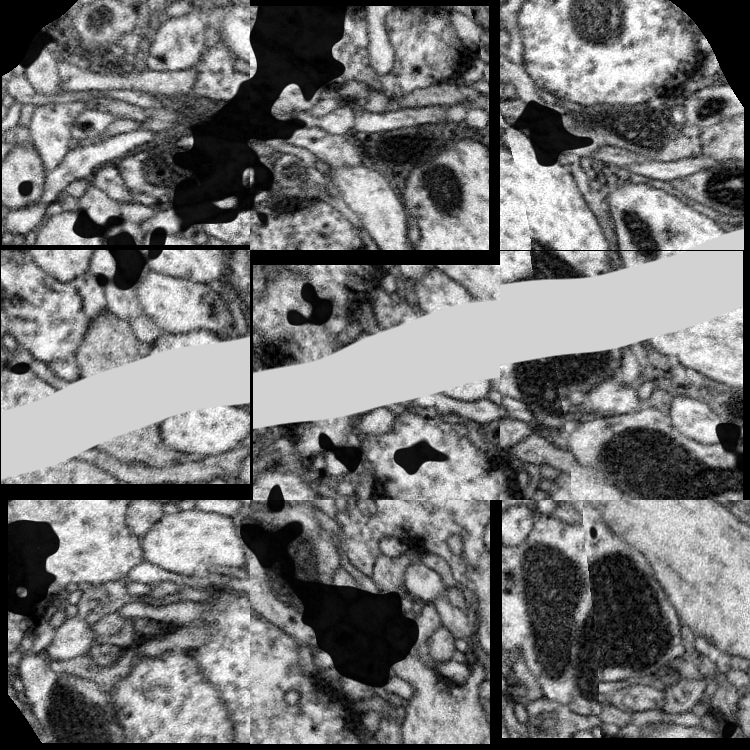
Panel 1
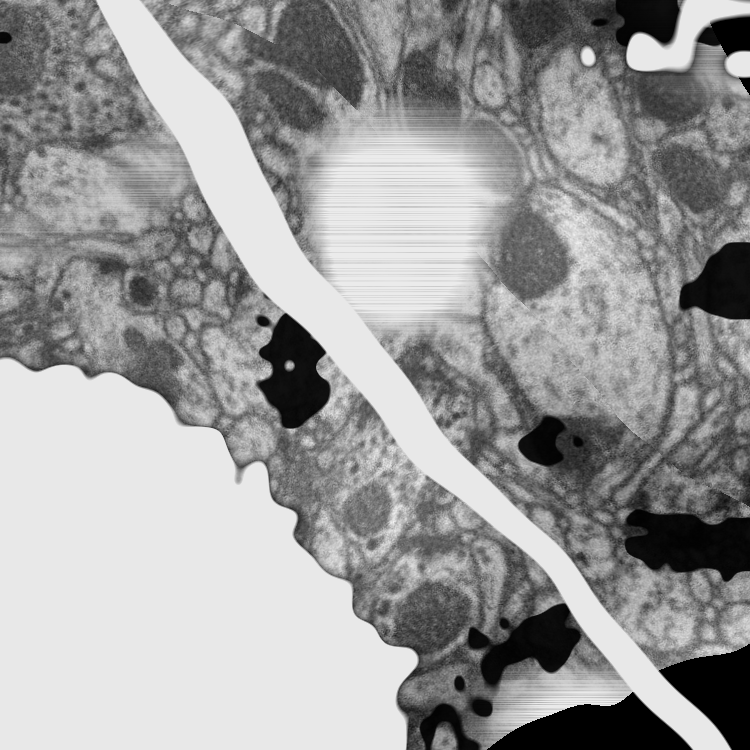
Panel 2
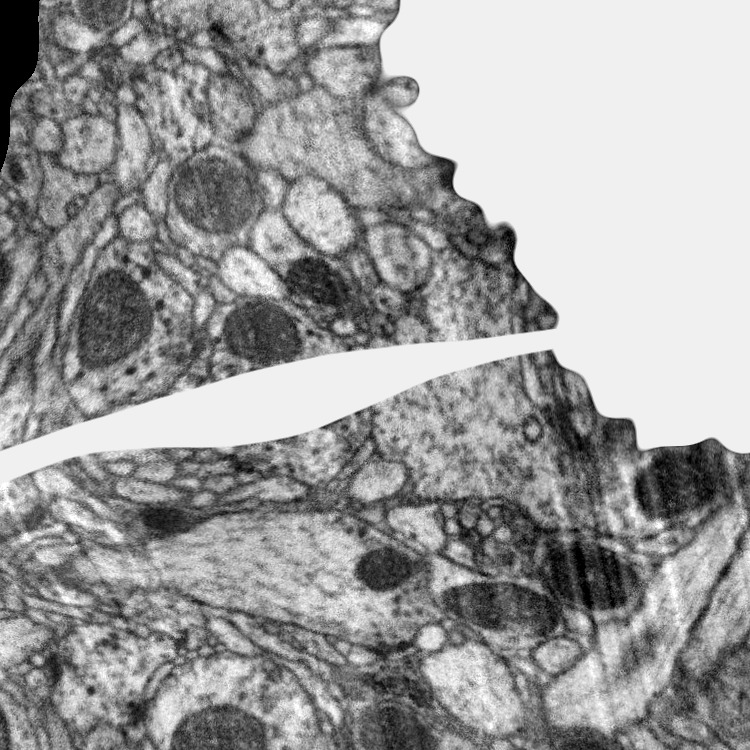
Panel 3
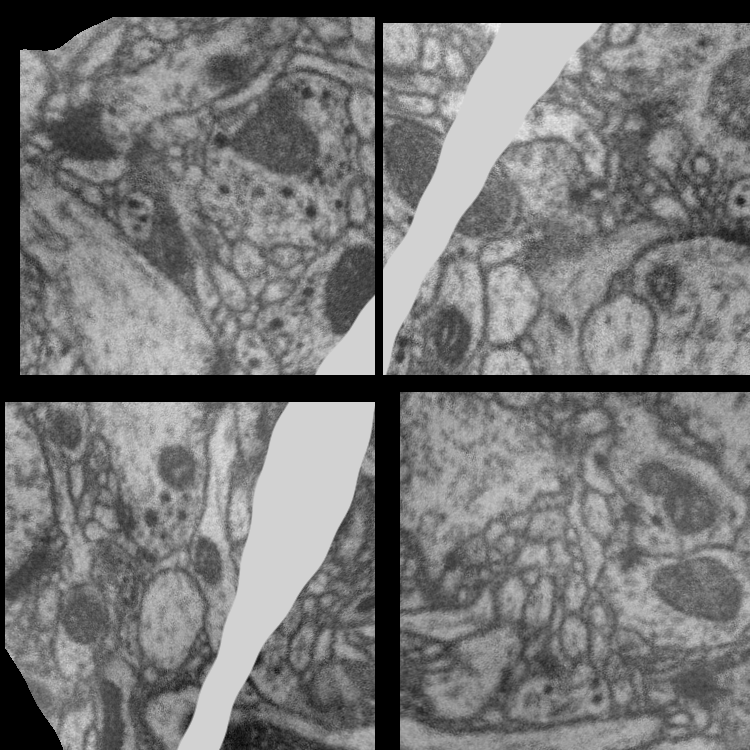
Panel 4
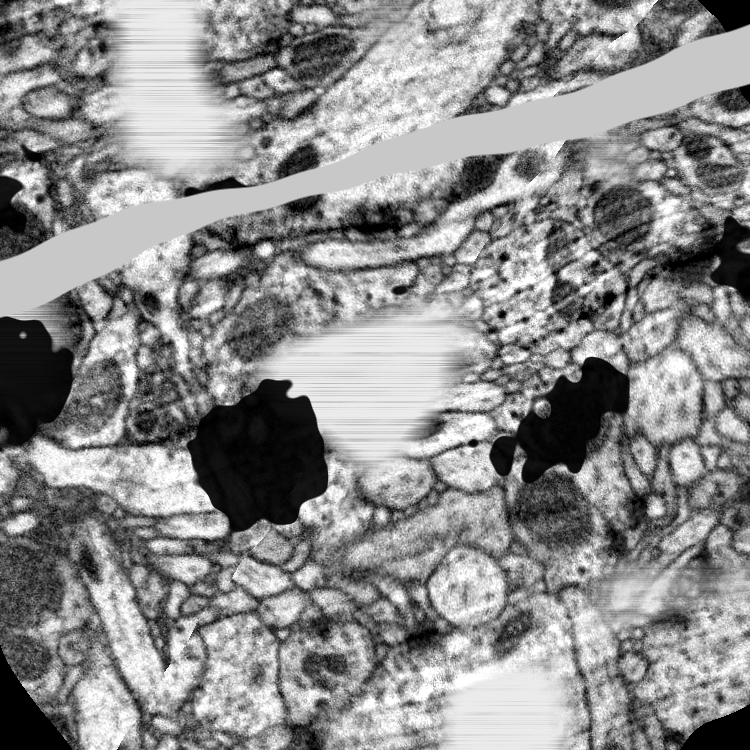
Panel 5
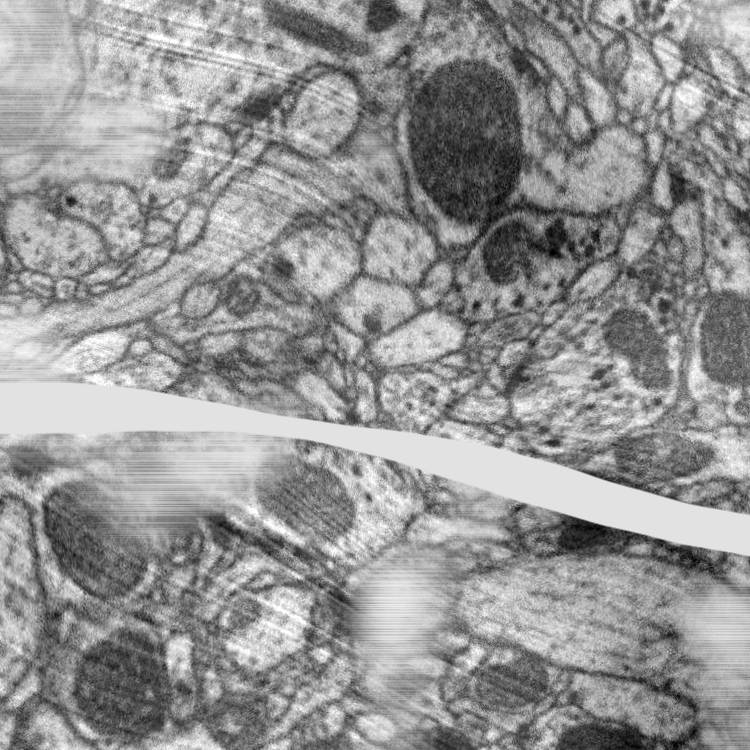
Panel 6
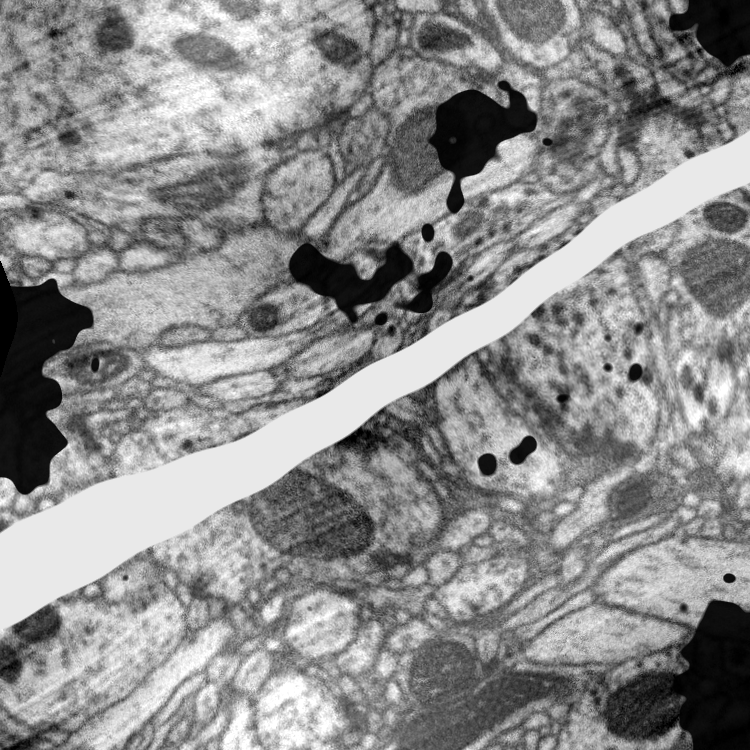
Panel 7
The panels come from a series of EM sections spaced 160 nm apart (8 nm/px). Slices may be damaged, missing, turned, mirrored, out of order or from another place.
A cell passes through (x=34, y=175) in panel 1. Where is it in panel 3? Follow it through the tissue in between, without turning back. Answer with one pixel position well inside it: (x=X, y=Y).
(x=90, y=144)

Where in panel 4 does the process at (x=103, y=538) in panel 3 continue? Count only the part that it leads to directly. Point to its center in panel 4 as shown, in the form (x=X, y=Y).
(x=134, y=218)

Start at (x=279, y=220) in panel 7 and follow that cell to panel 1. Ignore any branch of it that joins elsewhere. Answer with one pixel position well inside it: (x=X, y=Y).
(x=197, y=543)

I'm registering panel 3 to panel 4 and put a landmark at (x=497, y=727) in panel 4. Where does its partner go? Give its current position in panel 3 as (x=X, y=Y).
(x=692, y=520)

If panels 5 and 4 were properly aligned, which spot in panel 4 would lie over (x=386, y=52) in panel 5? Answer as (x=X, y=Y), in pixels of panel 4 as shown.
(x=82, y=320)

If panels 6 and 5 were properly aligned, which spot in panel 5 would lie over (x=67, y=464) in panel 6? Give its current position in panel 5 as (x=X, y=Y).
(x=106, y=459)

